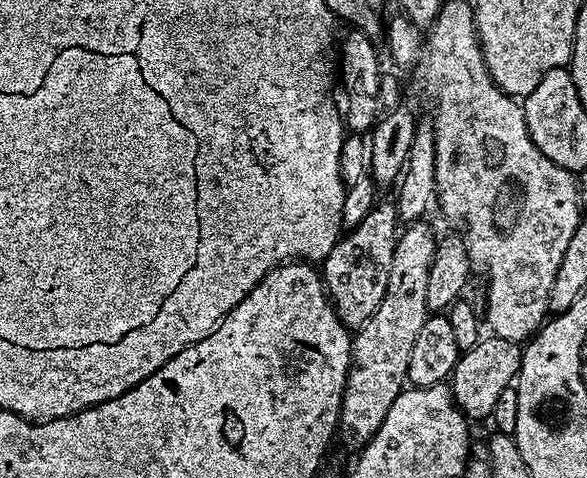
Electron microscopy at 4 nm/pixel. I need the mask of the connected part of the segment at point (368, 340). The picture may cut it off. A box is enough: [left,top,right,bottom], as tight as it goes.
[339,221,438,448]

